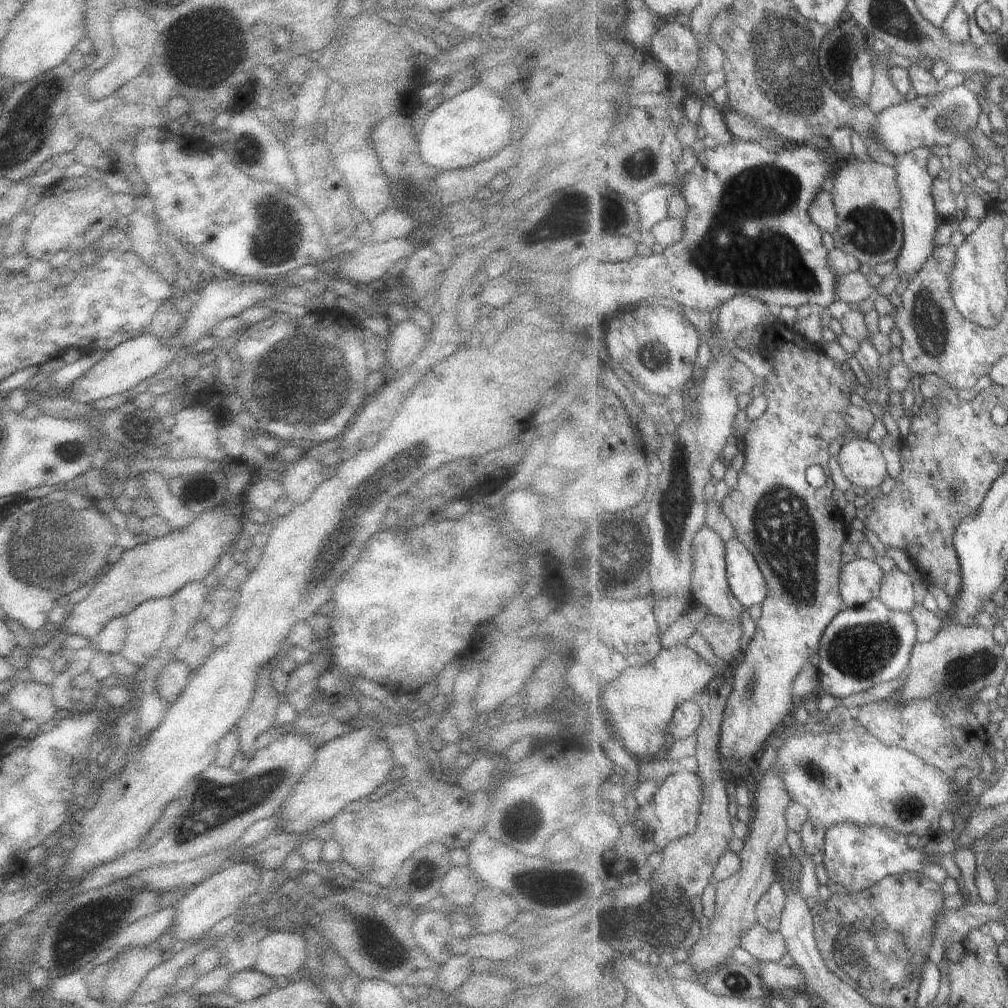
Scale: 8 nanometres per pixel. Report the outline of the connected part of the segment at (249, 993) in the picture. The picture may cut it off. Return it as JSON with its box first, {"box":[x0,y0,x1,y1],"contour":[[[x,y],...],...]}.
{"box":[230,969,275,1001],"contour":[[[249,969],[236,973],[230,980],[231,994],[239,1001],[254,1001],[275,990],[275,982],[261,971]]]}

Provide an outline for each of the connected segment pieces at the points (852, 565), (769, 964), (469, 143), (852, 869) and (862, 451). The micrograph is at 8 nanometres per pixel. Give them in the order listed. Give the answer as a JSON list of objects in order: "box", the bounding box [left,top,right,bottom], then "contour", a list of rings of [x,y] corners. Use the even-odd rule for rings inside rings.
[{"box":[840,558,886,608],"contour":[[[856,558],[844,565],[840,576],[843,608],[865,606],[879,598],[886,576],[878,559]]]},{"box":[756,959,808,995],"contour":[[[759,959],[756,968],[771,995],[780,995],[788,990],[806,991],[808,978],[800,966],[784,966],[781,962]]]},{"box":[418,82,516,172],"contour":[[[477,82],[453,98],[444,99],[434,110],[427,112],[425,123],[418,130],[422,160],[446,172],[465,169],[496,156],[502,148],[506,148],[506,144],[510,144],[512,116],[516,107]]]},{"box":[824,825,931,893],"contour":[[[839,825],[834,829],[827,830],[827,837],[824,851],[824,865],[830,876],[828,887],[833,893],[854,893],[861,892],[884,881],[884,878],[891,877],[897,873],[905,873],[908,871],[919,871],[922,873],[924,864],[931,862],[931,855],[924,854],[924,848],[917,847],[915,849],[908,846],[908,838],[905,835],[895,832],[892,828],[884,826],[866,826],[859,828],[855,825]]]},{"box":[837,440,888,487],"contour":[[[849,440],[837,457],[846,477],[854,487],[880,487],[888,476],[888,462],[878,442]]]}]

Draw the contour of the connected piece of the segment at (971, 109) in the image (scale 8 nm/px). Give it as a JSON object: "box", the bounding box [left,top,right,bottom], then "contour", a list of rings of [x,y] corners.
{"box":[871,83,983,155],"contour":[[[965,83],[951,89],[944,87],[944,90],[942,95],[935,98],[913,95],[906,103],[890,106],[878,113],[871,134],[877,137],[879,146],[898,155],[921,147],[948,146],[955,139],[978,129],[978,118],[983,112],[978,96]]]}

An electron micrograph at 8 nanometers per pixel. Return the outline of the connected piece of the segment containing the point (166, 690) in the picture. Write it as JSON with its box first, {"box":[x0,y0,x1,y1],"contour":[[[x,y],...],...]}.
{"box":[156,660,192,704],"contour":[[[174,660],[171,662],[160,676],[156,680],[156,690],[158,694],[174,704],[180,695],[186,690],[190,679],[192,678],[192,668],[188,666],[188,662],[182,662],[182,660]]]}

